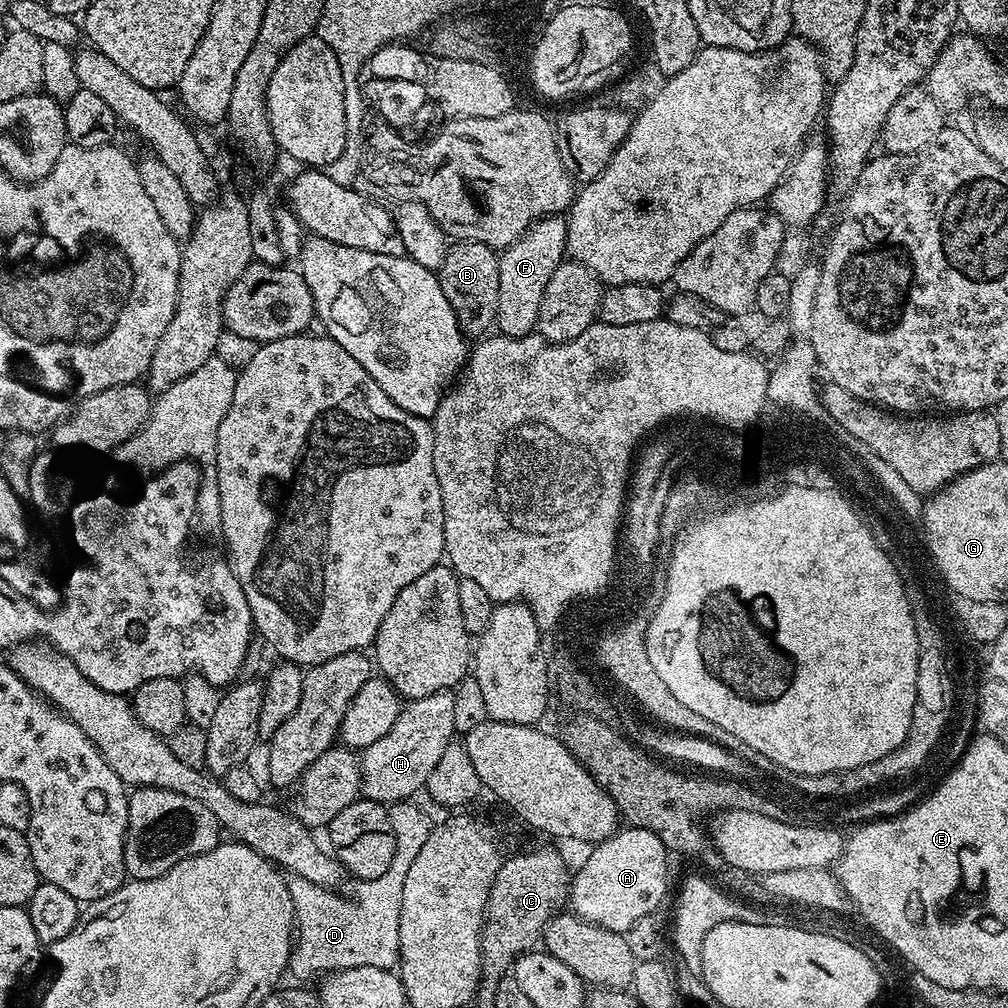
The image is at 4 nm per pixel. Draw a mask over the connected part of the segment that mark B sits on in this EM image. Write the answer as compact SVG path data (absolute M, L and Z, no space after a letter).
M466 240L453 243L447 249L444 261L438 269L440 285L442 294L446 294L446 302L450 302L465 337L483 337L495 325L498 310L499 269L500 257L497 249L485 244Z

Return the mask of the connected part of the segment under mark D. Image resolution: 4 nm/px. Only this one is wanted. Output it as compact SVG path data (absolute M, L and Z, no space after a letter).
M411 804L397 807L394 812L396 853L390 868L377 880L357 883L356 900L335 896L337 893L333 889L306 882L306 878L301 876L292 876L288 880L296 923L292 957L288 960L287 971L300 979L297 981L308 982L304 980L311 976L339 973L360 966L378 966L389 970L397 967L400 958L398 922L403 882L414 858L418 858L418 850L426 846L426 838L430 838L434 827L434 820L418 805Z

